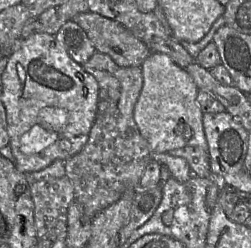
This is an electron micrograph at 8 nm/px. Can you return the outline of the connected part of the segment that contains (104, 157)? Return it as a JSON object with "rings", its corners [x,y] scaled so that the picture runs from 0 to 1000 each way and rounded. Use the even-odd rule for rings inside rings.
{"rings":[[[386,206],[327,266],[378,310],[394,343],[386,460],[343,585],[263,645],[255,669],[259,710],[291,750],[295,802],[323,823],[343,867],[371,883],[394,855],[466,815],[502,774],[542,774],[574,681],[602,645],[606,609],[534,484],[538,423],[570,347],[562,266],[478,270],[434,222]]]}

